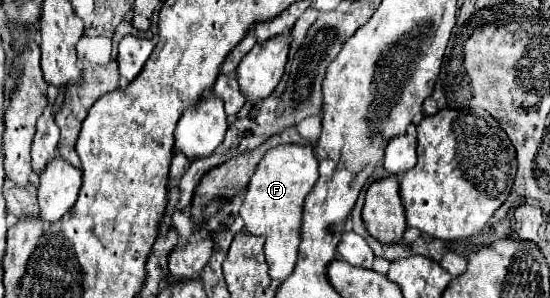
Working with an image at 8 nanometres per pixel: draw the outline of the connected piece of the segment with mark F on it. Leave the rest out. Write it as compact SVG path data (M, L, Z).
M285 144L271 148L257 164L255 174L245 192L239 216L243 218L245 234L265 236L265 258L269 264L269 276L285 280L297 262L299 248L299 226L303 200L317 182L317 158L313 146Z

